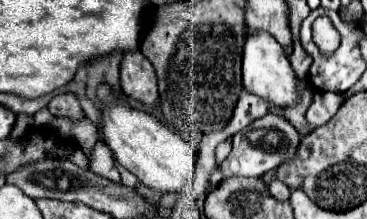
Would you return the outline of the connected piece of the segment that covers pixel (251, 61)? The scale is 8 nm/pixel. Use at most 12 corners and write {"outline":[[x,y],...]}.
{"outline":[[266,32],[246,36],[244,90],[296,106],[298,78]]}

